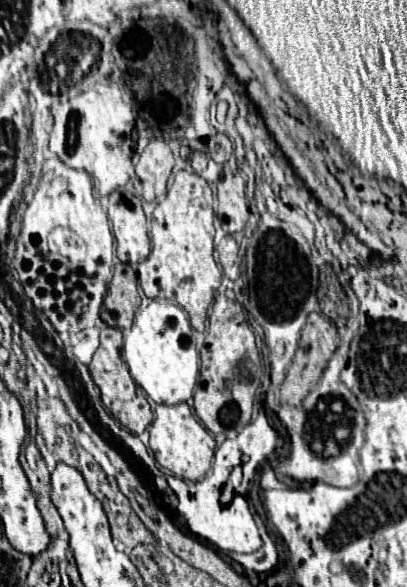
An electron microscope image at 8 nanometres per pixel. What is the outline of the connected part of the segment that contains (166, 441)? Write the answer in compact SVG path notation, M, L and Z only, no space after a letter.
M159 404L155 408L155 420L149 426L149 446L155 454L155 460L169 470L171 474L185 480L201 480L211 468L215 456L215 438L213 434L193 416L189 404Z

